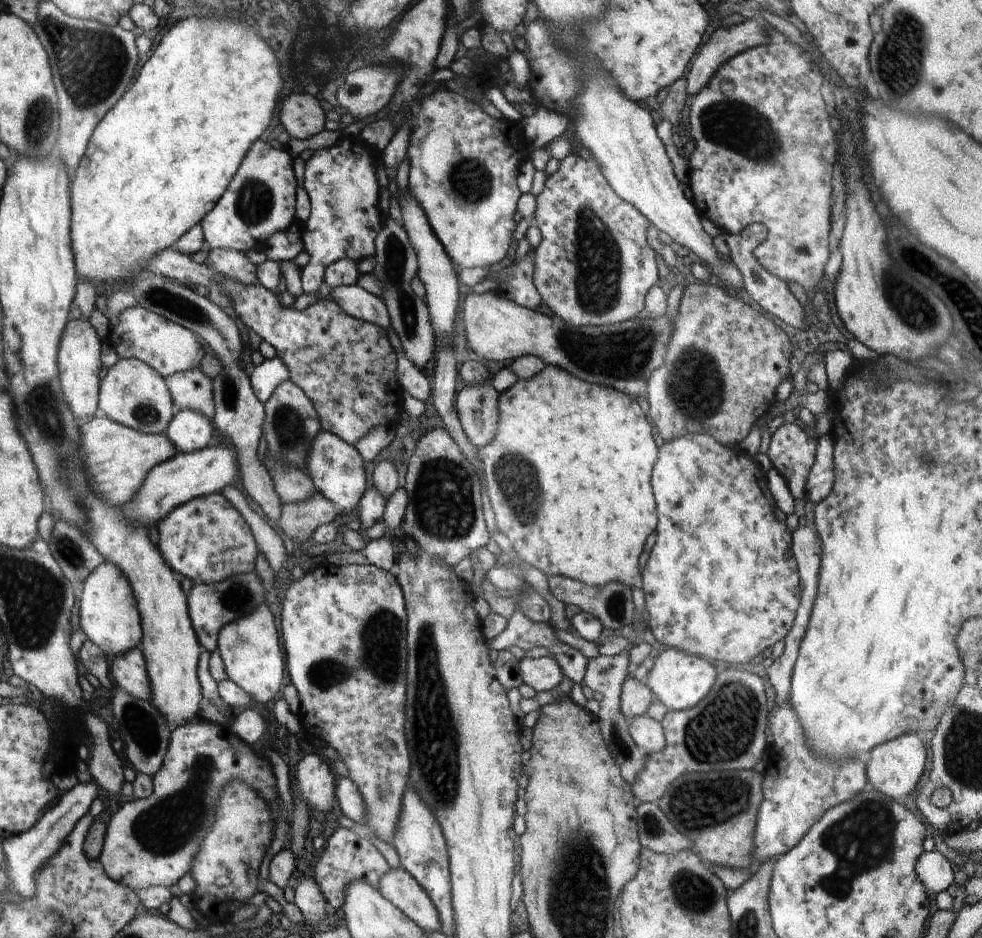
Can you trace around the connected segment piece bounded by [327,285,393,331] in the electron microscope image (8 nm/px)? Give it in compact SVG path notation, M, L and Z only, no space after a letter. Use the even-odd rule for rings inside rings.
M341 285L327 291L327 296L349 316L388 331L391 319L384 302L375 293L363 290L359 285Z

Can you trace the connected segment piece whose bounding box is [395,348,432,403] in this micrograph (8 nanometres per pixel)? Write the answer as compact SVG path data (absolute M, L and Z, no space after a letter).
M402 348L397 350L397 368L395 378L402 387L403 392L408 392L411 399L423 403L432 395L430 382L424 371L418 369L408 358Z

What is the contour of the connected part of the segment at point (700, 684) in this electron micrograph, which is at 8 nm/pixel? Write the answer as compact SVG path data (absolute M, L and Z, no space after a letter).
M671 647L661 653L652 655L649 661L650 673L647 686L652 690L654 698L672 711L684 711L696 707L711 692L719 670L709 660Z

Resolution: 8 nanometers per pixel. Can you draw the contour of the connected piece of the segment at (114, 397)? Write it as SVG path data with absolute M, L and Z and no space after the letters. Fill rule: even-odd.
M119 359L106 370L100 384L99 406L110 420L142 433L166 432L176 414L165 380L156 370L137 359Z

